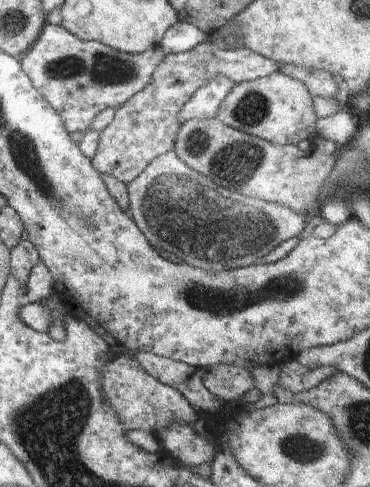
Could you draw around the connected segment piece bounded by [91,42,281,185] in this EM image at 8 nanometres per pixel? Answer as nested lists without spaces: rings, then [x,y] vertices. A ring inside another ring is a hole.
[[[204,42],[188,52],[167,54],[154,69],[152,80],[140,92],[116,109],[112,122],[99,132],[99,143],[91,163],[102,175],[113,176],[116,180],[129,185],[158,156],[175,150],[175,140],[181,125],[179,119],[182,107],[192,98],[192,95],[214,77],[224,75],[234,84],[253,81],[279,71],[281,65],[270,58],[264,58],[246,47],[226,50],[216,43]]]

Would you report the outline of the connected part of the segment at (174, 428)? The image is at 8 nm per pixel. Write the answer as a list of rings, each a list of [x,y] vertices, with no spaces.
[[[172,423],[166,427],[160,440],[163,450],[184,465],[195,467],[210,462],[215,457],[215,447],[194,431],[188,423]]]

